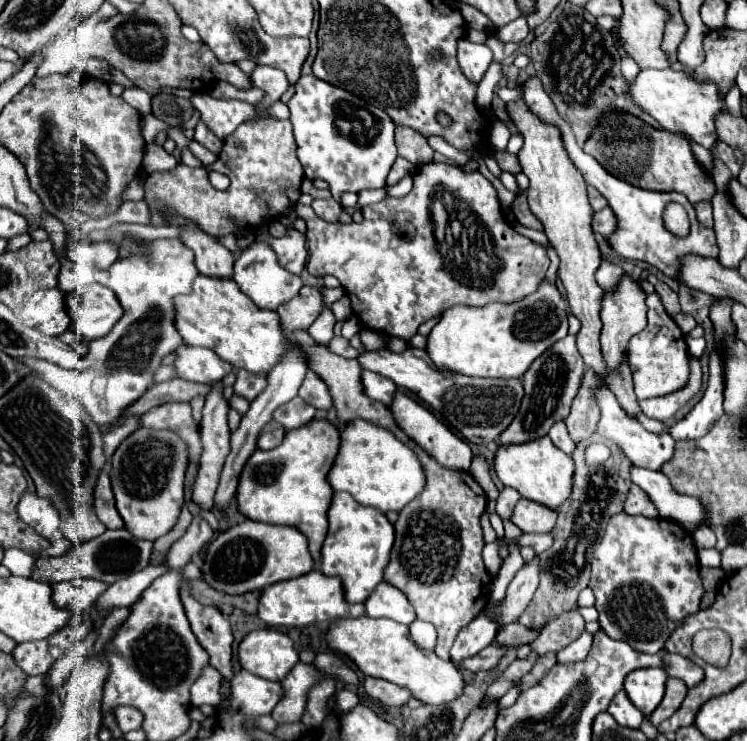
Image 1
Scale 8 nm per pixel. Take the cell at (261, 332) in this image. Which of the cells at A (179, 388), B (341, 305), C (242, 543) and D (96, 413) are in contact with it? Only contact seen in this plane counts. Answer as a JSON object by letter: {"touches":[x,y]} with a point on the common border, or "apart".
{"A":"apart","B":"apart","C":"apart","D":{"touches":[174,309]}}

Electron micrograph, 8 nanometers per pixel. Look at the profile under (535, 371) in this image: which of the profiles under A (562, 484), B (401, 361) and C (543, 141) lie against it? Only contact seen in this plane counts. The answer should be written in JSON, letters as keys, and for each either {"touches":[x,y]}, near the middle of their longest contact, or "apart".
{"A":{"touches":[523,442]},"B":{"touches":[517,411]},"C":{"touches":[579,353]}}

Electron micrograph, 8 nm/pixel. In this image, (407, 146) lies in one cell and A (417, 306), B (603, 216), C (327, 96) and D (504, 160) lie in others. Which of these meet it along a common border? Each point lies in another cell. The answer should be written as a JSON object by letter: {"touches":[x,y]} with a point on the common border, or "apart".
{"A":{"touches":[425,163]},"B":"apart","C":{"touches":[394,140]},"D":"apart"}

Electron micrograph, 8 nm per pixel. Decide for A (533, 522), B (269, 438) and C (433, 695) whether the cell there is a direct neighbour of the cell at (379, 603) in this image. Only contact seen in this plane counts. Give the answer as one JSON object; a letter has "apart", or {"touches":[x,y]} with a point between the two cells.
{"A":"apart","B":"apart","C":{"touches":[387,618]}}

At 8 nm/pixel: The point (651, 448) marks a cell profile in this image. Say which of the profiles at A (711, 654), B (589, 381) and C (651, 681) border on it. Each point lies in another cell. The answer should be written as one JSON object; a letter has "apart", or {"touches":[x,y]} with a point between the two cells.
{"A":"apart","B":{"touches":[599,408]},"C":"apart"}

